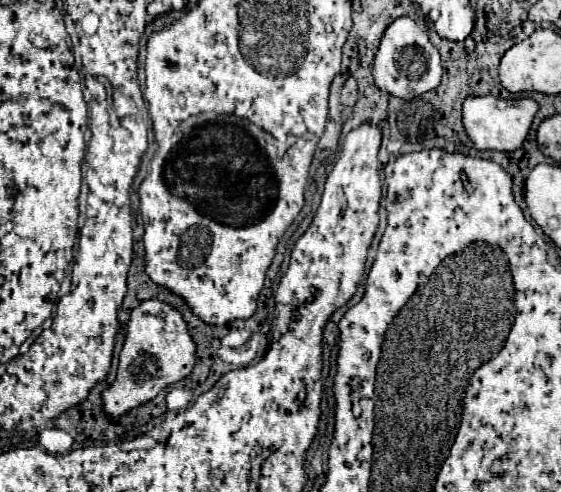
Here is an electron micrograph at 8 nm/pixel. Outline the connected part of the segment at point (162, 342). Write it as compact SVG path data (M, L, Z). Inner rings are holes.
M155 298L141 302L129 318L127 324L127 338L119 354L119 372L117 380L103 392L103 406L105 412L111 416L121 416L149 400L153 400L161 390L169 384L183 380L195 364L195 350L197 344L183 320L181 312L165 302ZM157 312L165 312L165 320L157 320Z

